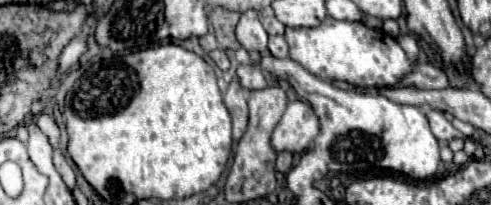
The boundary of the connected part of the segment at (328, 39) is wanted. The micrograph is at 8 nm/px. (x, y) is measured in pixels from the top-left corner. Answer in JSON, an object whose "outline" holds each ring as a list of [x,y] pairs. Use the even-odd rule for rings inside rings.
{"outline":[[[328,16],[318,28],[286,28],[284,38],[290,46],[290,58],[320,80],[340,80],[358,88],[378,88],[398,84],[414,68],[414,62],[408,60],[406,52],[392,36],[368,28],[362,22],[334,20]]]}

